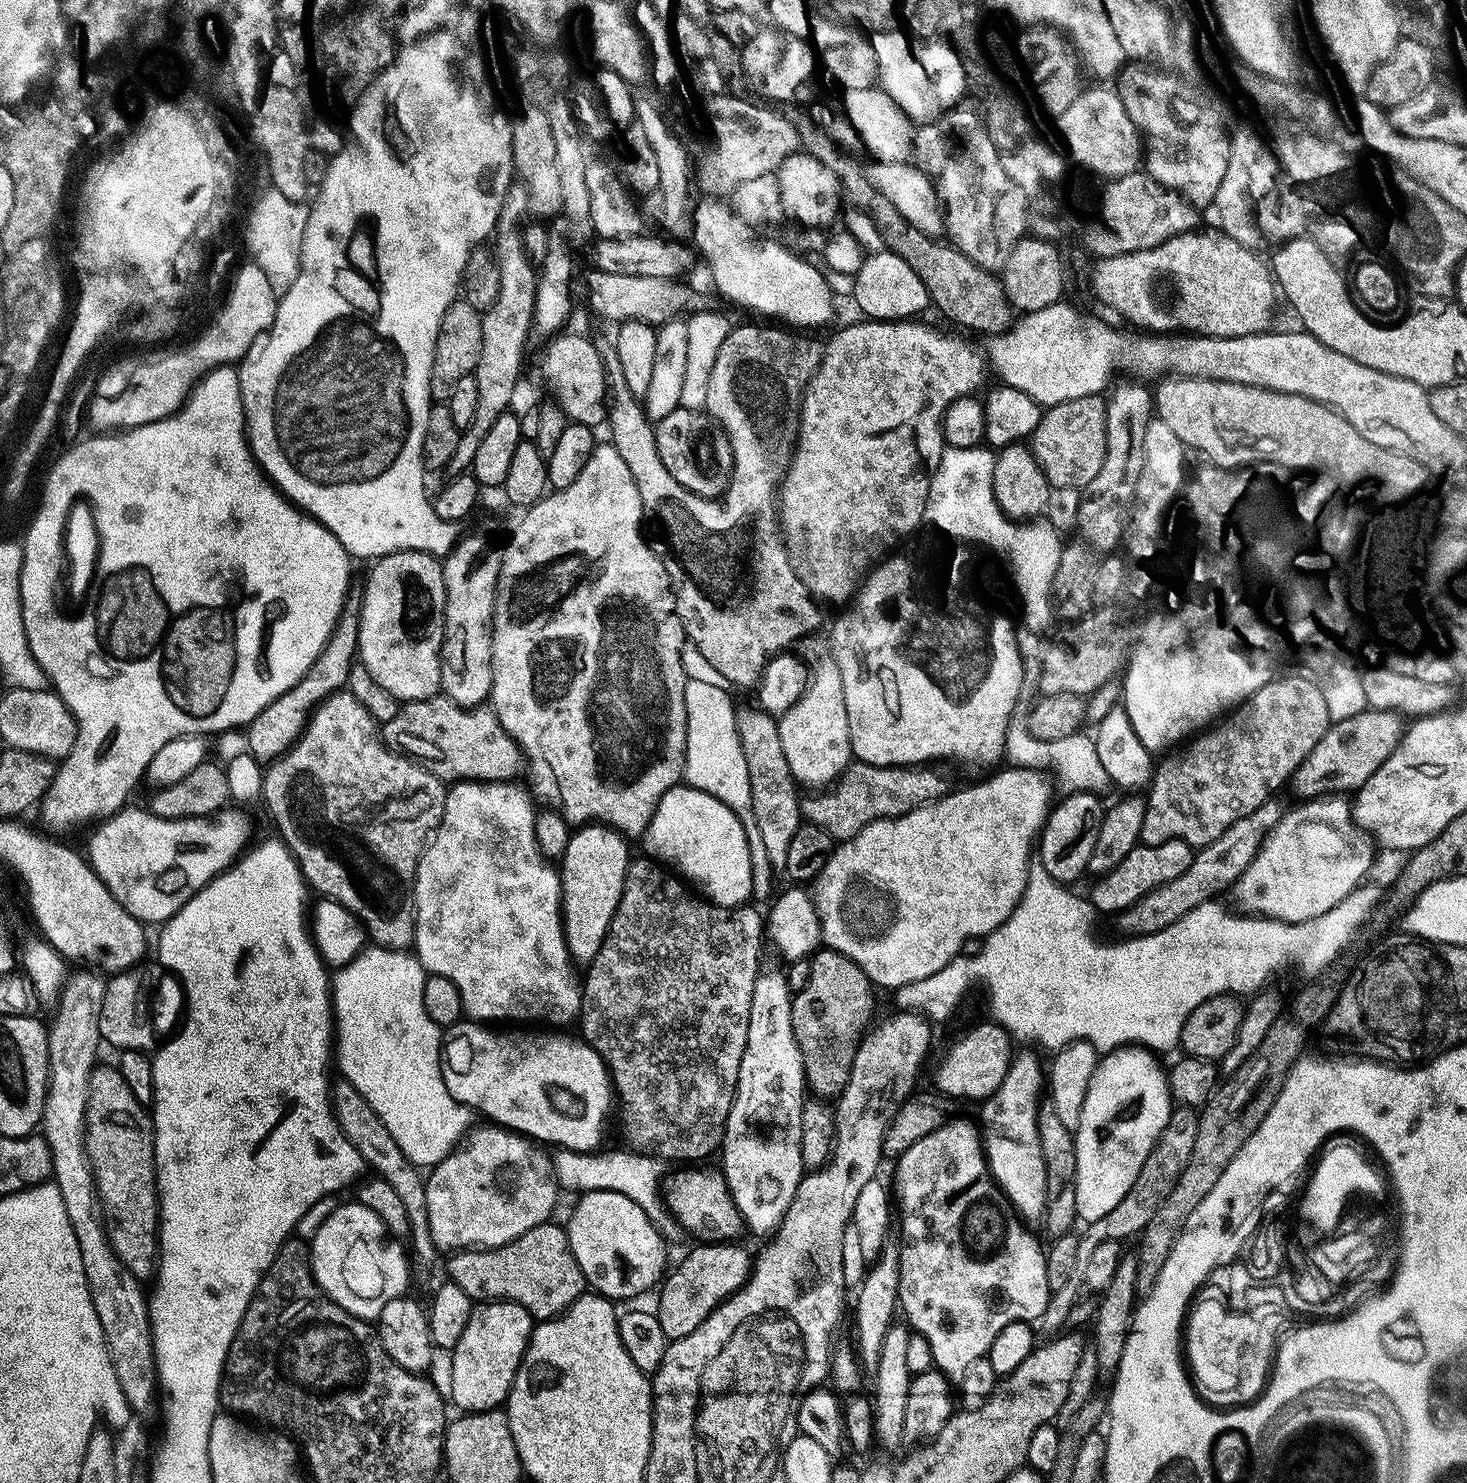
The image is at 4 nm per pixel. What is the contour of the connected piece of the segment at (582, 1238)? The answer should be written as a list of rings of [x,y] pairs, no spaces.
[[[585,1192],[577,1200],[580,1201],[577,1202],[568,1224],[566,1223],[566,1231],[570,1238],[570,1246],[574,1250],[574,1258],[578,1258],[578,1266],[582,1266],[582,1274],[588,1279],[588,1288],[613,1302],[636,1300],[639,1296],[646,1295],[652,1287],[655,1289],[669,1271],[670,1244],[656,1223],[644,1213],[642,1206],[626,1198],[626,1194],[613,1192]]]

